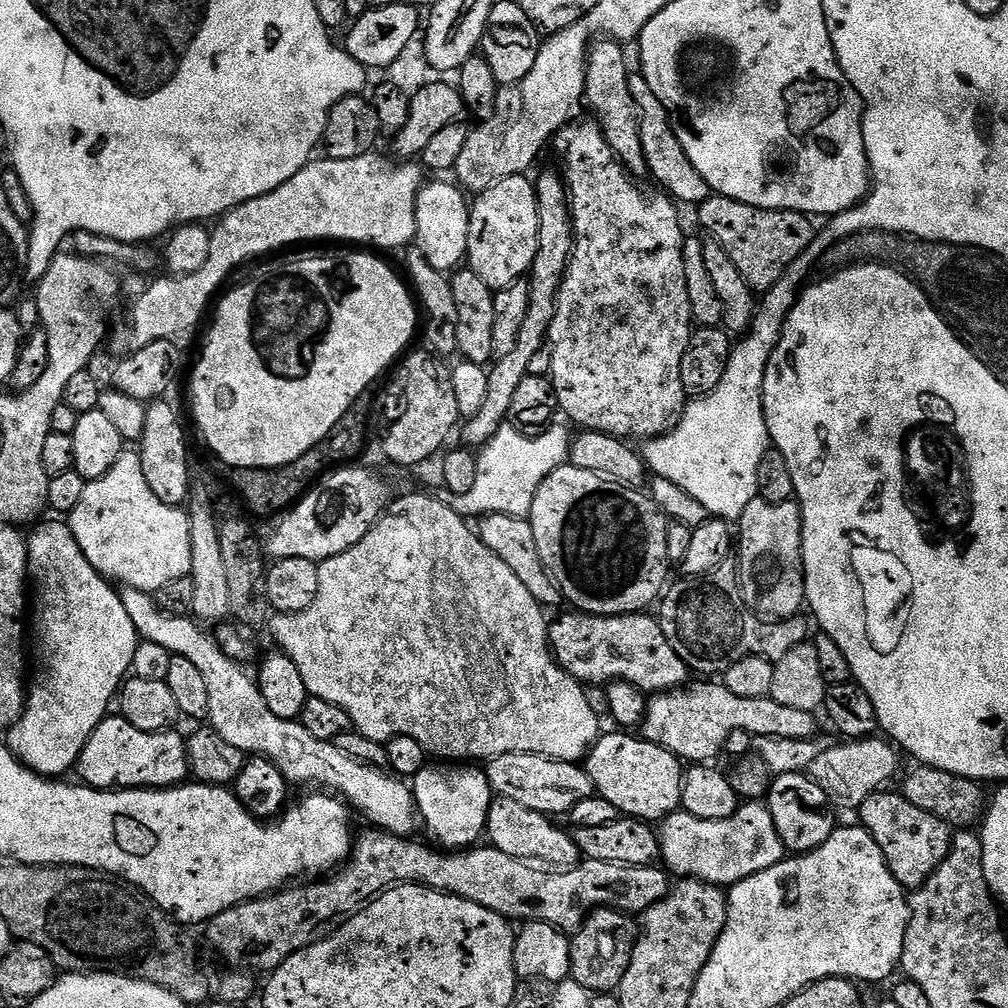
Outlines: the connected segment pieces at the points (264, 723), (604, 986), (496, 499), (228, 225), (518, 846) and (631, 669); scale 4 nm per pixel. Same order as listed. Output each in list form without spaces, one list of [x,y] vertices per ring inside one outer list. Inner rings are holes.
[[[121,587],[119,593],[122,606],[126,606],[126,614],[130,614],[130,622],[134,622],[134,630],[140,640],[166,646],[173,656],[181,656],[186,658],[186,662],[194,662],[194,666],[198,666],[206,682],[206,691],[210,693],[207,719],[211,728],[222,734],[230,746],[238,746],[240,752],[264,756],[274,762],[289,785],[313,784],[316,787],[313,789],[335,794],[353,813],[361,812],[369,820],[369,825],[381,831],[405,838],[415,833],[415,796],[403,779],[342,753],[331,740],[314,738],[314,734],[310,734],[299,719],[278,718],[266,706],[257,681],[251,675],[248,677],[242,664],[228,657],[220,648],[217,637],[212,634],[207,636],[203,632],[205,629],[191,615],[173,615],[164,611],[147,592]]]
[[[597,908],[584,917],[584,925],[571,937],[571,979],[577,980],[589,994],[612,994],[626,978],[626,966],[634,954],[638,924],[626,912],[613,908]]]
[[[505,422],[496,431],[494,438],[490,438],[479,449],[476,457],[478,475],[474,487],[467,494],[451,497],[452,508],[465,518],[479,518],[495,512],[527,517],[532,511],[532,499],[538,486],[542,486],[542,482],[546,482],[546,478],[554,474],[554,470],[568,463],[572,437],[573,433],[567,432],[559,422],[535,434],[513,428]]]
[[[370,151],[358,158],[345,160],[313,158],[306,167],[298,170],[298,174],[294,174],[294,178],[270,190],[270,194],[262,194],[225,212],[219,217],[217,224],[220,225],[211,229],[210,256],[197,273],[169,275],[168,280],[156,280],[137,298],[136,305],[132,308],[132,324],[122,325],[113,338],[111,335],[113,357],[129,356],[131,352],[142,350],[142,346],[150,346],[150,342],[172,340],[183,332],[198,327],[208,308],[208,299],[212,295],[215,297],[225,287],[224,279],[231,274],[232,268],[254,259],[255,256],[276,252],[287,244],[300,244],[303,240],[353,240],[356,243],[353,245],[371,246],[373,249],[407,249],[407,244],[411,245],[416,238],[415,206],[422,187],[422,168],[416,162],[400,162],[395,168],[390,161],[376,155],[375,151]]]
[[[496,796],[486,808],[486,836],[488,832],[487,843],[491,847],[502,850],[502,854],[510,854],[510,858],[515,860],[535,862],[552,870],[572,868],[582,859],[580,851],[571,835],[556,824],[559,823],[543,816],[541,812],[526,810],[526,806],[510,798]]]
[[[568,610],[565,616],[554,619],[548,625],[548,647],[560,668],[569,672],[581,684],[607,686],[614,680],[625,680],[638,686],[646,694],[670,692],[689,683],[690,669],[680,653],[662,634],[659,619],[652,614],[631,616],[590,616],[579,610]]]

